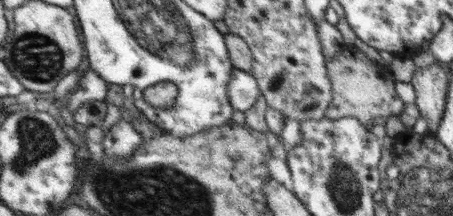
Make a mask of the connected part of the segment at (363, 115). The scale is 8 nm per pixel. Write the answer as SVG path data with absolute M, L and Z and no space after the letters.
M342 44L341 51L333 56L332 63L327 66L327 77L331 84L331 99L323 112L327 119L354 117L365 127L371 127L375 124L384 125L389 116L401 112L404 104L394 92L390 71L372 62L356 47Z

